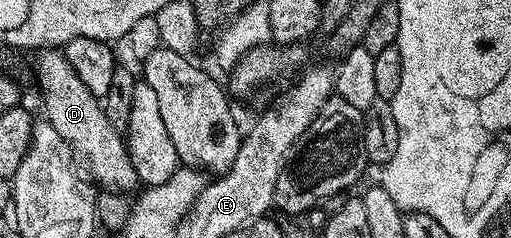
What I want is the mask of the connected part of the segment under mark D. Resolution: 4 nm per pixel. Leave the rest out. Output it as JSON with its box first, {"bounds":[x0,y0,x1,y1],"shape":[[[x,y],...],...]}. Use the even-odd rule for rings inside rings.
{"bounds":[34,49,140,194],"shape":[[[41,49],[35,56],[34,70],[38,88],[42,91],[42,104],[46,107],[45,120],[56,129],[60,138],[64,138],[64,142],[68,142],[68,146],[72,146],[74,155],[84,165],[95,185],[123,194],[133,193],[140,184],[134,163],[130,161],[123,133],[108,122],[101,99],[94,96],[88,86],[84,86],[61,49]]]}

